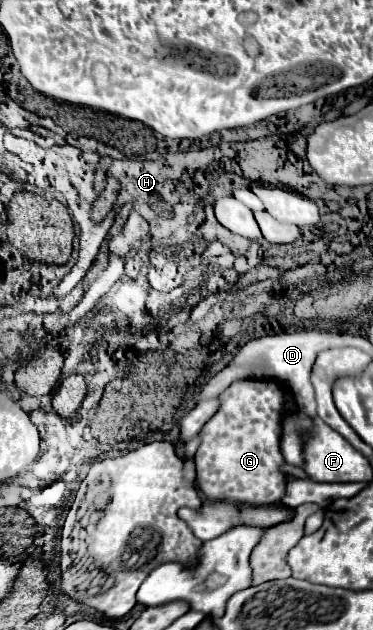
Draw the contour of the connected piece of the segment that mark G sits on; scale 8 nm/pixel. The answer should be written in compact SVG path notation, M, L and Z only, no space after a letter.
M237 381L221 395L219 411L201 429L201 445L195 453L197 485L209 501L239 501L243 505L273 505L283 499L287 477L281 473L283 455L279 451L281 419L285 411L285 389L277 381Z

